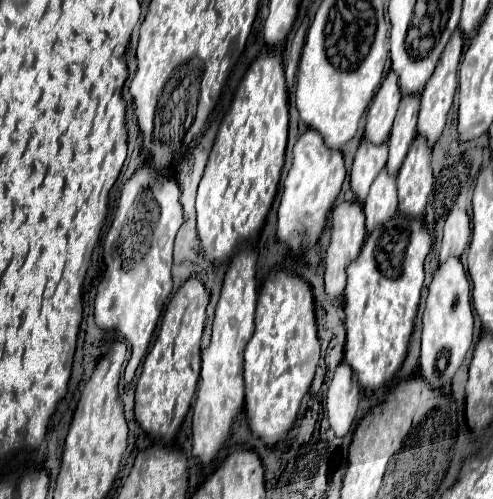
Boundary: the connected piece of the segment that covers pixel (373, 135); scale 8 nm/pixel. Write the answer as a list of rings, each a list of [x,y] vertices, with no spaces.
[[[390,71],[368,109],[366,131],[364,131],[366,141],[380,145],[390,137],[390,129],[392,129],[400,99],[402,99],[402,93],[398,87],[398,75]]]

